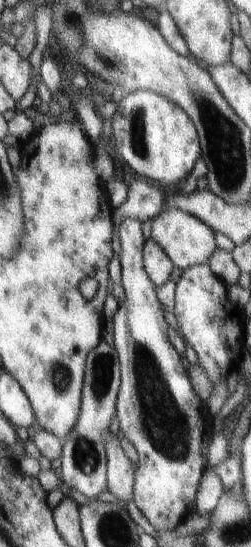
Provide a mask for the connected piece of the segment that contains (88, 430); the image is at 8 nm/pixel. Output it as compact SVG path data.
M100 343L89 352L85 360L84 388L82 390L79 418L75 428L65 436L61 443L60 475L61 482L72 490L77 490L88 499L98 498L98 494L107 488L104 480L106 448L104 431L108 429L119 387L119 364L113 345Z

